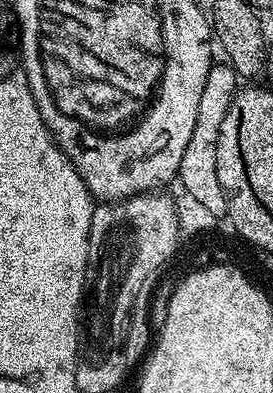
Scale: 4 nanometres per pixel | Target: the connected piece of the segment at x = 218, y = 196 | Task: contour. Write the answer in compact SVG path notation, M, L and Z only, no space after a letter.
M229 63L211 64L208 79L204 79L204 91L200 94L200 111L196 111L196 127L192 127L192 139L188 139L188 147L184 147L184 156L180 159L180 167L176 178L182 184L183 194L212 211L218 219L225 218L226 192L220 187L220 175L216 175L216 143L220 139L220 123L224 123L224 115L234 102L234 95L240 88L240 78Z

